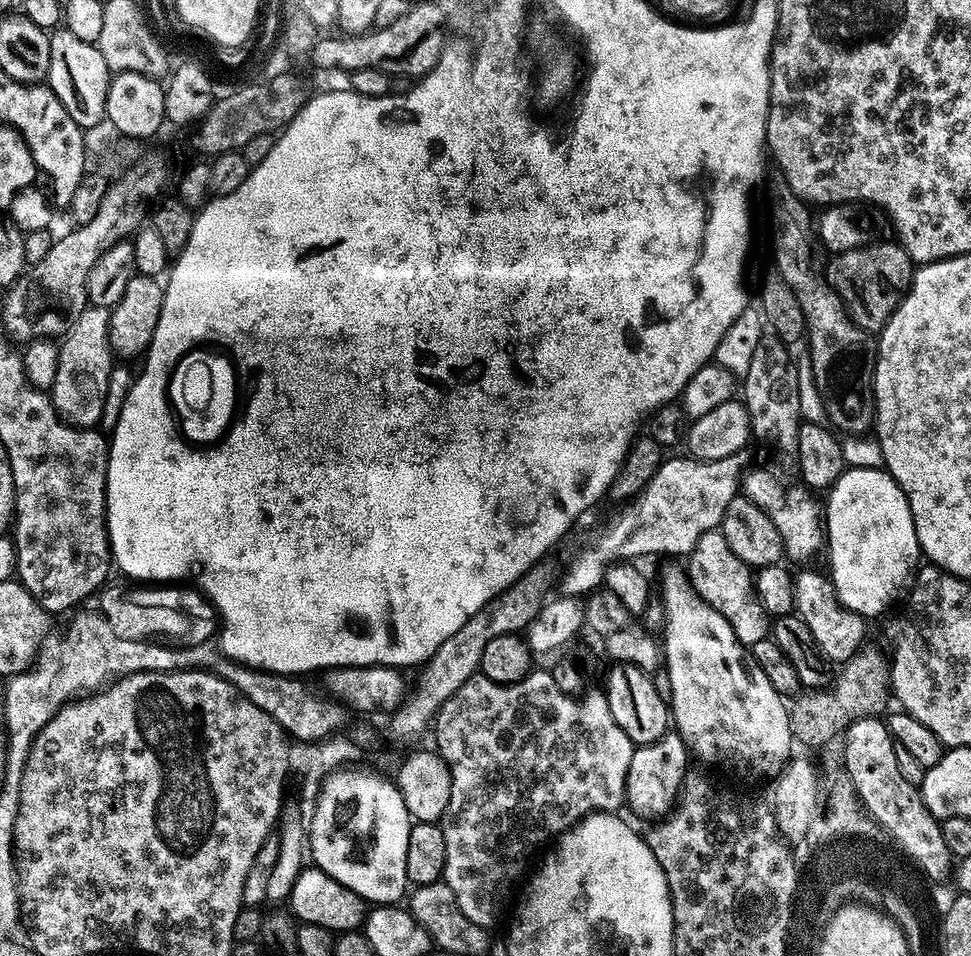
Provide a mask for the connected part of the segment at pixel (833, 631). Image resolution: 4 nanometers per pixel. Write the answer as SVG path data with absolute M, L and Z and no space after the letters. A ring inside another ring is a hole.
M823 571L820 572L796 572L792 582L792 594L796 603L794 612L810 630L817 648L820 649L821 657L825 661L838 660L845 662L865 643L864 624L865 617L859 616L848 608L840 605L840 599L831 579ZM824 575L824 576L823 576Z

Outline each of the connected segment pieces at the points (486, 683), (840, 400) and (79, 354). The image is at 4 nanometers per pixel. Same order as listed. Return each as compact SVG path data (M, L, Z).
M533 670L516 684L490 682L490 678L479 674L471 676L468 683L462 685L440 707L434 721L434 732L435 728L435 751L444 760L450 772L449 804L438 821L442 830L442 838L446 840L446 860L442 880L443 883L450 886L450 890L454 890L458 910L462 910L462 914L466 914L466 918L470 918L470 922L474 922L474 926L492 930L499 922L500 915L504 912L504 903L511 898L516 883L520 879L522 879L521 881L525 879L526 873L529 871L528 863L531 862L532 855L539 850L540 844L547 845L553 838L559 837L560 833L573 828L577 822L592 815L593 812L615 813L619 809L616 807L625 803L626 774L630 770L630 758L634 745L632 739L626 734L626 730L622 730L622 726L618 726L618 722L614 722L614 714L610 714L608 698L603 691L591 692L588 690L577 698L575 695L563 692L551 671L548 670L544 670L544 672Z
M779 170L769 171L767 180L773 196L772 220L776 223L776 233L772 236L775 271L784 279L786 286L794 290L798 306L802 306L806 325L806 352L812 358L814 382L824 403L827 419L832 419L831 423L837 429L842 428L846 434L867 433L873 427L876 414L876 399L872 393L872 375L876 365L873 337L848 319L848 312L836 291L819 271L812 269L814 216L808 213L809 205L800 197L793 196L790 182L786 182Z
M107 308L82 310L78 318L63 333L58 347L58 374L50 389L52 404L56 411L77 428L96 428L104 416L104 407L108 404L108 383L112 380L112 343L108 337L111 311Z

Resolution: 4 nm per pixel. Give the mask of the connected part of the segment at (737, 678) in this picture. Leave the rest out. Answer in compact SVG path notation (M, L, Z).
M672 562L668 569L664 572L664 578L658 585L658 590L662 594L665 602L665 618L664 627L662 629L662 650L666 659L666 671L670 674L670 716L674 721L675 731L679 732L684 738L685 744L689 749L695 750L701 756L714 756L717 753L724 753L734 758L743 758L744 760L752 760L752 764L758 764L760 770L780 770L788 763L788 755L794 747L794 739L791 726L789 724L789 705L786 703L785 697L781 696L778 690L774 690L774 686L770 686L770 678L766 678L766 674L762 674L762 666L758 666L758 662L752 659L751 655L746 654L745 645L740 643L740 639L734 634L734 630L730 626L730 622L726 622L726 618L722 618L722 614L718 614L718 610L714 610L706 601L701 598L688 581L687 573L683 567L680 568L679 563Z

